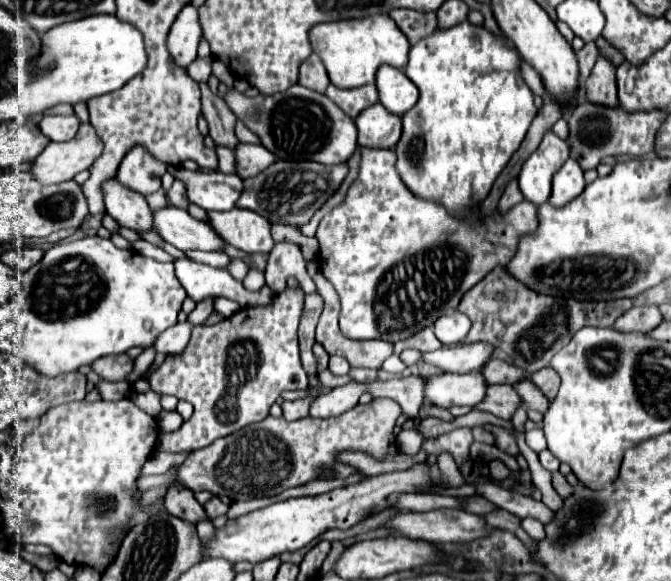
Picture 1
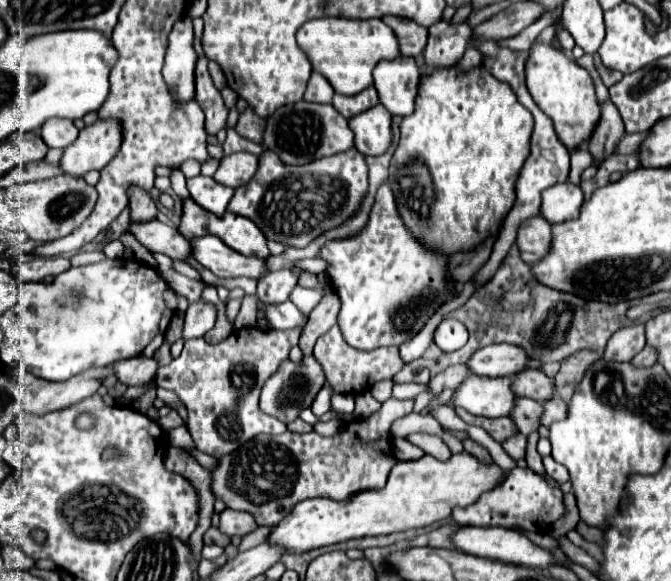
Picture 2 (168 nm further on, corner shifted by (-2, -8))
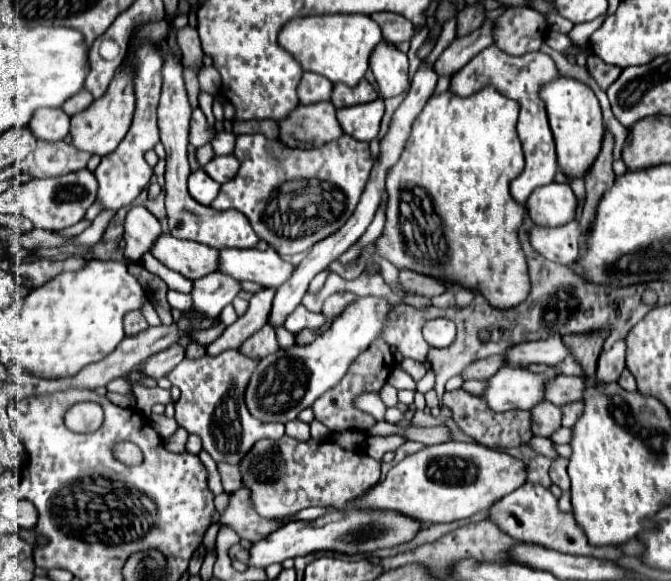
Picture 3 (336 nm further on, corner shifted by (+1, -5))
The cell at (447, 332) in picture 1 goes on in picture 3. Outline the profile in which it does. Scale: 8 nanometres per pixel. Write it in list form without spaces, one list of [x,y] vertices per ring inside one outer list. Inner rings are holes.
[[[430,319],[422,335],[430,347],[448,347],[456,337],[456,327],[450,319]]]

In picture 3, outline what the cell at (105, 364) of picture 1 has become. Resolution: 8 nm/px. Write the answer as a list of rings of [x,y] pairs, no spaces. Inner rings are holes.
[[[176,343],[170,349],[164,349],[162,353],[156,353],[154,357],[146,359],[140,365],[140,369],[150,377],[160,379],[160,377],[166,377],[184,359],[184,355],[186,355],[186,349],[180,343]]]

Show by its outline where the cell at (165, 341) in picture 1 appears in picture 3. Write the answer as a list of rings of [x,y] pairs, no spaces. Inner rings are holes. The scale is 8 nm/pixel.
[[[220,271],[210,273],[208,277],[202,277],[194,281],[192,289],[192,301],[194,309],[208,315],[212,321],[218,319],[220,311],[232,303],[232,299],[242,291],[240,281],[234,277],[228,277]]]

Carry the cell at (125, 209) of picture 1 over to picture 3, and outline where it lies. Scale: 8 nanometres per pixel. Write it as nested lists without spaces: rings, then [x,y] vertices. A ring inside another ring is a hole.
[[[164,233],[152,247],[152,255],[168,269],[190,281],[206,277],[220,267],[220,253],[208,245],[182,241]]]

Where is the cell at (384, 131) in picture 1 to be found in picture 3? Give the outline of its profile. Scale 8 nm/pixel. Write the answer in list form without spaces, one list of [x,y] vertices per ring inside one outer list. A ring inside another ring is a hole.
[[[380,99],[364,105],[338,109],[338,121],[342,131],[358,141],[372,141],[378,135],[382,115],[384,115],[384,101]]]

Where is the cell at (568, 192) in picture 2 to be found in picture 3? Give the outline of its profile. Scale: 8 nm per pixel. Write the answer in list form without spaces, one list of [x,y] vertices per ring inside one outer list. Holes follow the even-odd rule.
[[[548,183],[532,191],[526,209],[536,225],[558,227],[574,219],[576,195],[568,183]]]

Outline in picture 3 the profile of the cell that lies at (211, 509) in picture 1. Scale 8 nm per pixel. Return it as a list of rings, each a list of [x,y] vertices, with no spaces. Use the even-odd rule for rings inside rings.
[[[242,487],[230,495],[230,507],[220,517],[220,521],[222,521],[222,525],[230,525],[232,529],[236,529],[236,533],[242,539],[248,539],[250,543],[256,543],[256,541],[268,537],[268,533],[280,529],[286,523],[284,519],[260,517],[252,505],[248,487]]]

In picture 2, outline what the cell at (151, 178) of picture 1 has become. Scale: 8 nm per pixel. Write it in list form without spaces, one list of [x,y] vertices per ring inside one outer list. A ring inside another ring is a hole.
[[[129,188],[129,210],[131,210],[131,222],[143,222],[143,220],[151,220],[157,214],[157,204],[151,198],[151,194],[143,188]]]

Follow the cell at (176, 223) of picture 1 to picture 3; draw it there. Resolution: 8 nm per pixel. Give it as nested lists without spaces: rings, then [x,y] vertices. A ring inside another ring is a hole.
[[[272,247],[266,251],[222,249],[220,271],[238,281],[256,281],[264,287],[280,287],[292,277],[294,265],[284,261]]]

